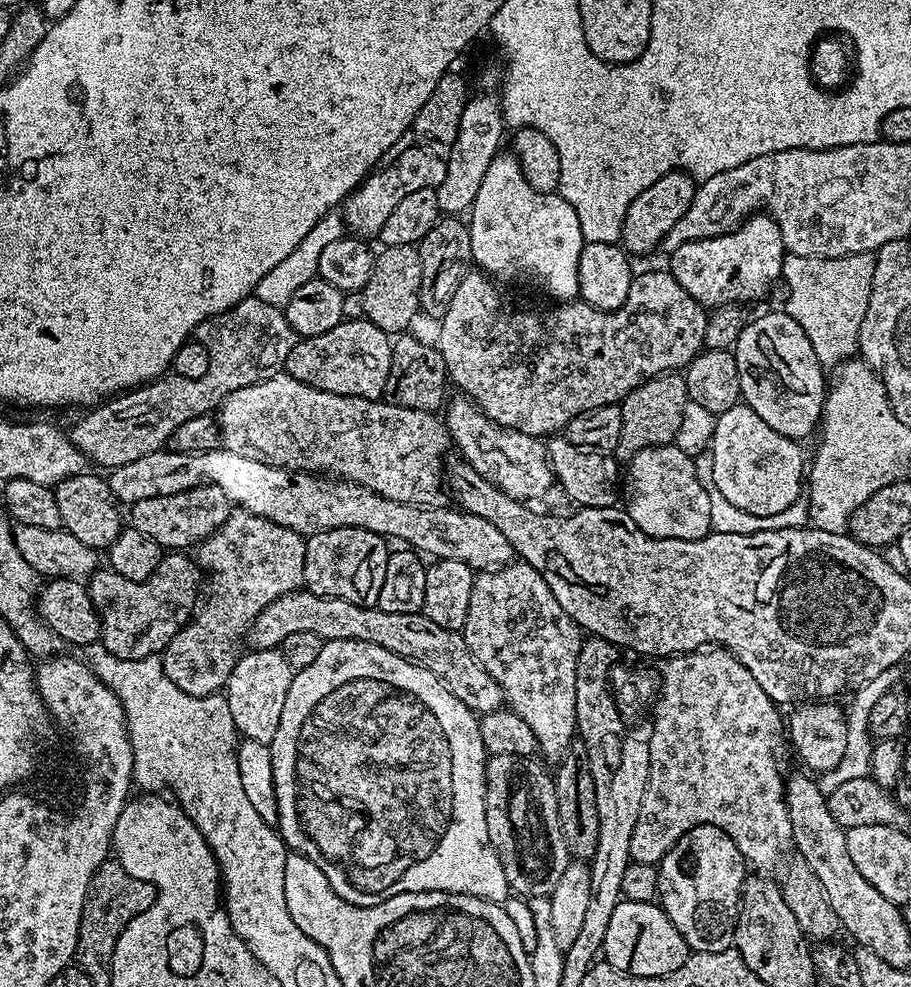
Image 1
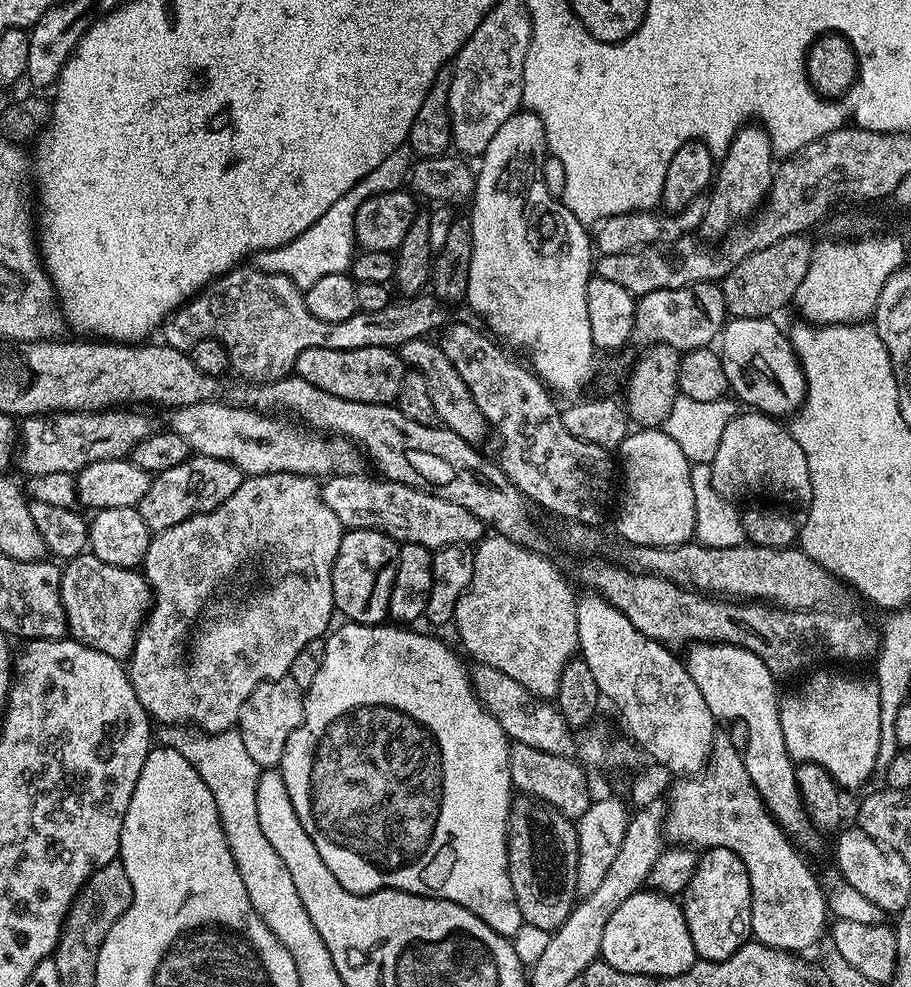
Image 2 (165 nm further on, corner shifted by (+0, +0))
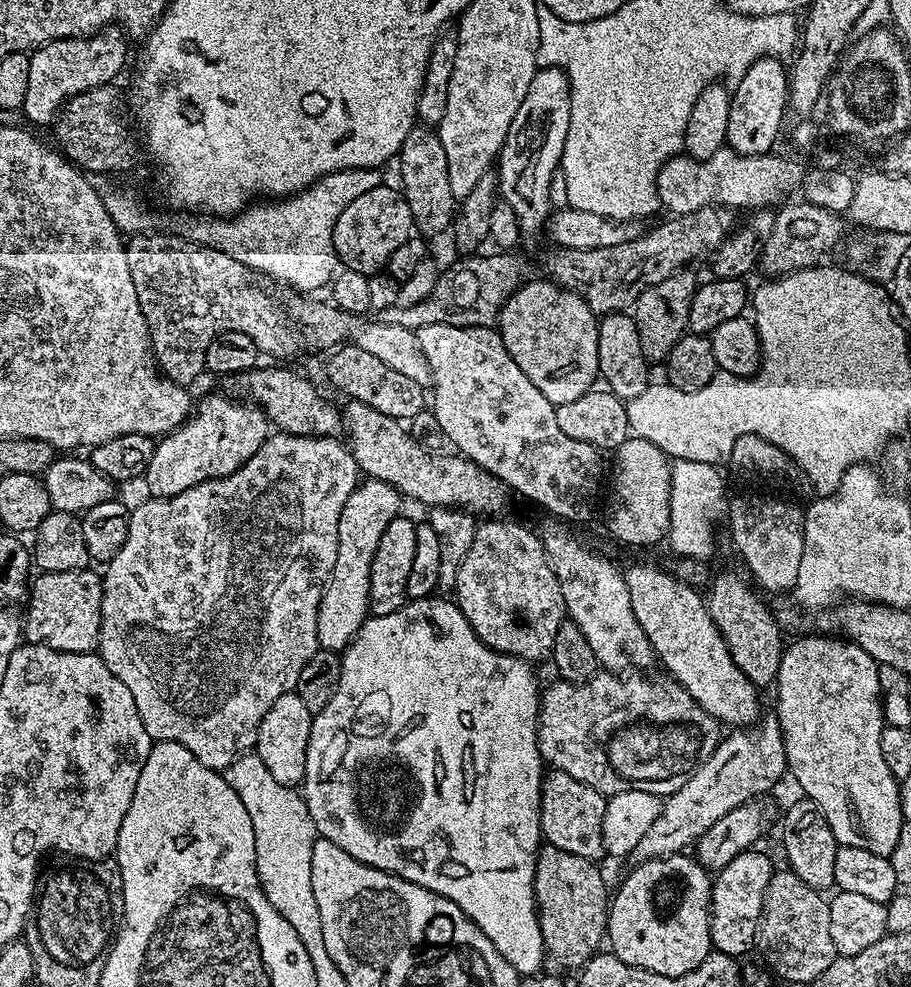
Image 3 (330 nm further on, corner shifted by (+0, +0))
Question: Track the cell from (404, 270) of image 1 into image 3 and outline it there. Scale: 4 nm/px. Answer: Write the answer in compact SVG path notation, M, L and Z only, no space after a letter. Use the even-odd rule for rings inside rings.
M428 126L412 128L410 134L406 134L406 142L402 142L398 163L398 184L410 206L415 231L425 238L447 233L458 211L458 197L450 190L450 170L446 166L446 150L442 150L439 131Z

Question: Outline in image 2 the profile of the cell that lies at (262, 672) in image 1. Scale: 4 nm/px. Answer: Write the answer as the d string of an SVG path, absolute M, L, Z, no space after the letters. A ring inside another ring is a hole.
M286 675L260 684L254 690L254 694L246 698L240 711L238 731L242 734L242 742L250 758L254 758L261 770L276 768L279 765L290 734L294 734L304 717L304 693L305 689L300 688L291 676Z

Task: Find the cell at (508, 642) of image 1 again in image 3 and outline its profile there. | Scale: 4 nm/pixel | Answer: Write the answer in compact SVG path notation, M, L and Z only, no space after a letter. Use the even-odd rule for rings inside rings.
M488 518L477 523L474 543L466 558L462 558L462 566L458 570L454 599L474 634L488 648L529 662L547 661L552 654L554 637L558 635L558 626L562 626L566 619L562 586L558 586L558 578L544 552L543 539L530 529L504 519Z

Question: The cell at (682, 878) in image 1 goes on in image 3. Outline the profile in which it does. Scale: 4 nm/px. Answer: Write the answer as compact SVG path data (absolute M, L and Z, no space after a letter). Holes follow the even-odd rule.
M749 850L738 854L712 881L712 947L728 956L743 958L756 946L756 923L762 914L762 902L766 898L766 886L774 871L772 860L761 850Z

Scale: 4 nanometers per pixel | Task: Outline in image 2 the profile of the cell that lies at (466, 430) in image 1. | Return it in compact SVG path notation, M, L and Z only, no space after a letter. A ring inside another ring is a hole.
M421 338L401 344L398 349L401 360L409 369L420 372L426 380L426 386L430 386L430 402L434 402L437 421L468 444L483 445L483 440L490 436L490 429L482 410L478 410L466 382L462 382L462 374L454 370L454 362L446 358L439 343L432 341L431 344L430 341L431 339Z

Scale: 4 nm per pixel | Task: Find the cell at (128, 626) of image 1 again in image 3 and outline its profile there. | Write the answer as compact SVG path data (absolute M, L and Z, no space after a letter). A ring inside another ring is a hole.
M99 571L40 572L31 581L26 597L28 613L22 616L22 636L27 643L41 644L59 652L97 651L100 642L100 594L102 576Z

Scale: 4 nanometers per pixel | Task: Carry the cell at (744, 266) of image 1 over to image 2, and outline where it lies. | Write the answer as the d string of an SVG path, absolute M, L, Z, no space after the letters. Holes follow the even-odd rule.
M749 122L739 128L719 161L710 185L706 214L699 226L701 233L705 232L709 241L715 242L728 235L738 222L749 219L759 209L772 185L774 171L774 153L772 138L767 128L756 122Z

